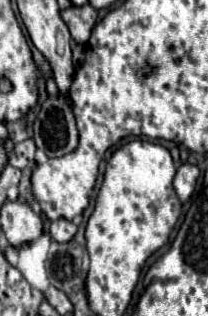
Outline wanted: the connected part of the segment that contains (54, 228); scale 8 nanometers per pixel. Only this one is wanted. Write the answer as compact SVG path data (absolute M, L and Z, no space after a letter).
M56 219L50 225L50 237L58 243L68 243L78 231L78 225L68 221L68 219Z

